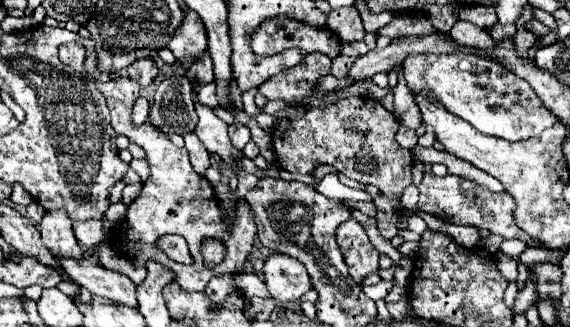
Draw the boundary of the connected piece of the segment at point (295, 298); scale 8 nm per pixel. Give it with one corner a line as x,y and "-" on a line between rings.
272,254
264,262
264,282
270,296
284,304
300,302
300,298
312,290
312,282
304,264
284,254

